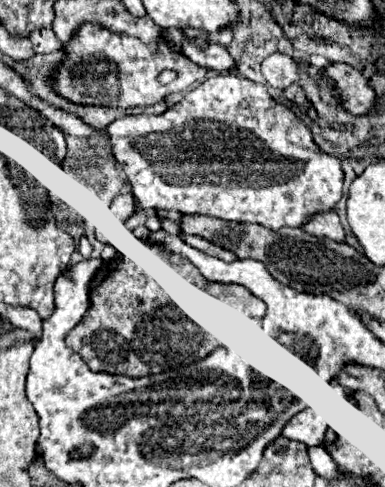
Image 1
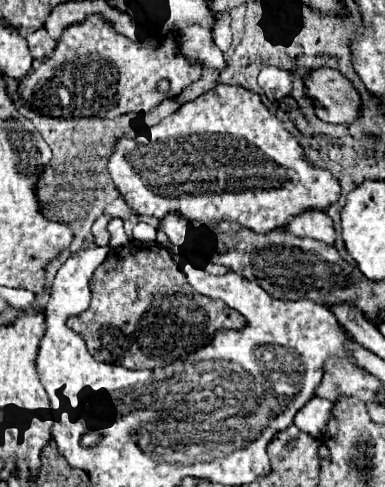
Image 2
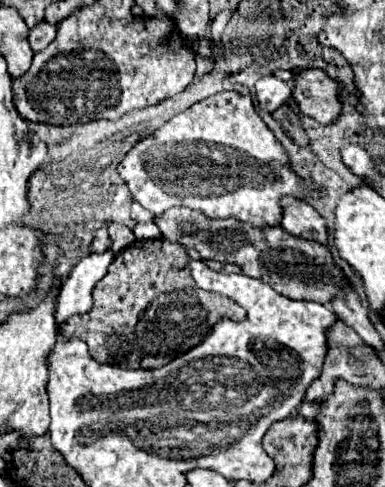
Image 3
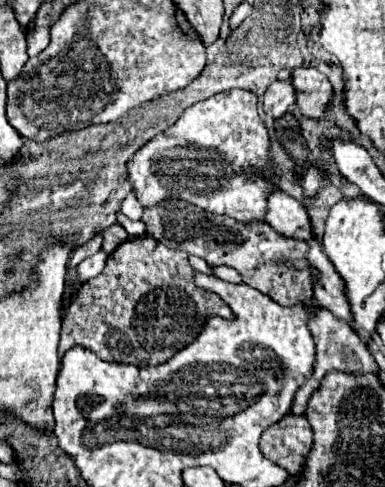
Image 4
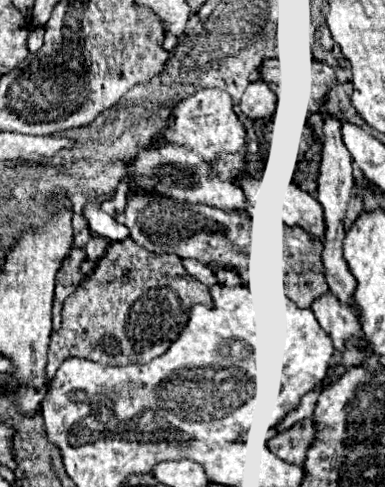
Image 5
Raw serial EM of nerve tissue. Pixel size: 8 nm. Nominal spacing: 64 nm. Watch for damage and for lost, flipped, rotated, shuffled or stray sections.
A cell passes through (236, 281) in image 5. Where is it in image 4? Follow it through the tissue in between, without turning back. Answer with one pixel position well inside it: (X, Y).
(227, 274)

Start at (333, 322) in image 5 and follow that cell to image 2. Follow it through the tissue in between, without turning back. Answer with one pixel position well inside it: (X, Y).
(341, 377)

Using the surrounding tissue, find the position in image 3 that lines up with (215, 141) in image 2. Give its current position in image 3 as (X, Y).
(216, 144)

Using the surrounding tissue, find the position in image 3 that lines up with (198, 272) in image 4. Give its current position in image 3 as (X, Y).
(203, 269)

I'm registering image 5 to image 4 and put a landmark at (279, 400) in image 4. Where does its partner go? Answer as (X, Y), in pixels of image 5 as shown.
(290, 400)

